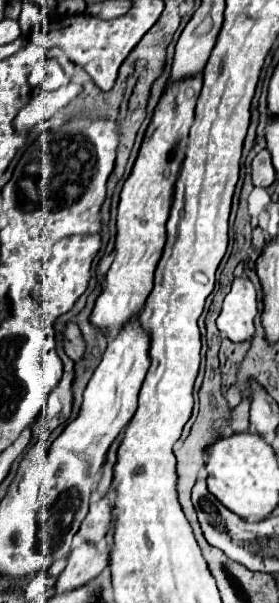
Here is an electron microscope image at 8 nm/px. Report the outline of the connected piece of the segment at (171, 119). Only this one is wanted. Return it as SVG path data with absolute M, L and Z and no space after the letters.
M195 73L181 81L175 81L161 95L151 125L147 127L139 157L133 165L129 179L123 185L121 201L117 209L117 241L115 261L105 277L105 291L99 295L91 323L101 329L121 327L129 319L137 317L145 299L153 289L153 273L161 259L167 239L167 217L171 209L173 187L177 181L179 167L185 159L187 137L193 125L195 103L203 85L203 73Z

